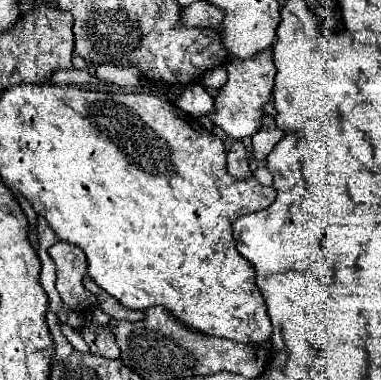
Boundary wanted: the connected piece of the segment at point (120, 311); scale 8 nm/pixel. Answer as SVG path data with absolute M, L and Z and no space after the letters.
M90 276L84 278L84 286L86 286L92 294L96 294L96 298L98 298L98 302L100 302L100 308L102 308L108 316L112 316L114 320L138 322L140 318L144 318L144 312L140 312L140 310L130 310L130 308L122 306L116 298L112 298L108 292L104 292Z

